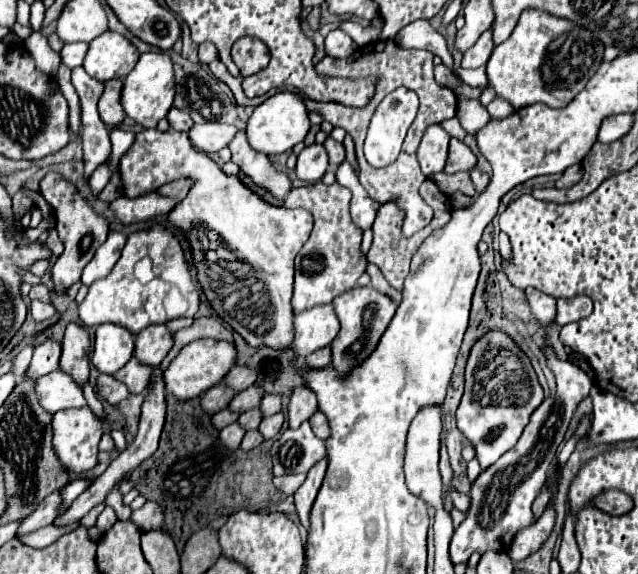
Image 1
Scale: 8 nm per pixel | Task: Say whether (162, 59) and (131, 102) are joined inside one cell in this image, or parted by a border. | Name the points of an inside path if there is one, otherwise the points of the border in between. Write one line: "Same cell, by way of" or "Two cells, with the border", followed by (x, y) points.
Same cell, by way of (145, 83)

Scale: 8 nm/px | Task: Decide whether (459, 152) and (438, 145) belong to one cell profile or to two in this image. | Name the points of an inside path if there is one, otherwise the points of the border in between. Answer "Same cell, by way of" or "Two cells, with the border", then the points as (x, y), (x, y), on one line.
Two cells, with the border (444, 171), (447, 162), (447, 155), (451, 138)

